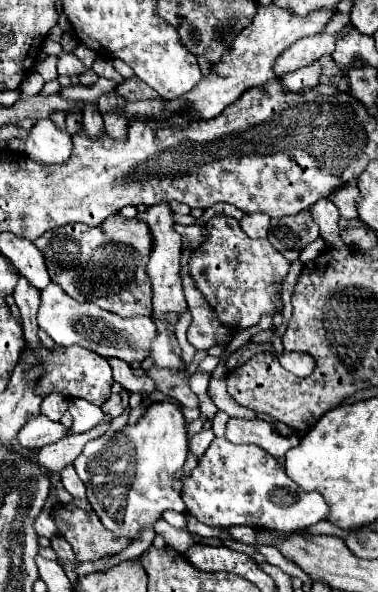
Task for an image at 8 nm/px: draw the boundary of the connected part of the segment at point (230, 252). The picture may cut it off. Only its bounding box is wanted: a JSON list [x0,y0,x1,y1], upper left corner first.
[189,217,291,331]

